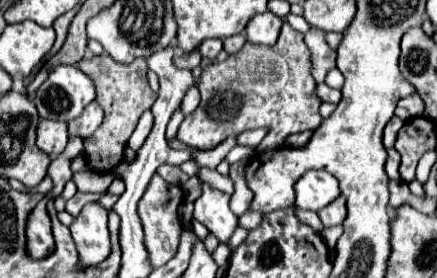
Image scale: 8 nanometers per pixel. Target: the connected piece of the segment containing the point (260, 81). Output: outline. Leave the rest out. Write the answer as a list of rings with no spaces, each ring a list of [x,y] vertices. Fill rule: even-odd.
[[[284,22],[282,34],[274,46],[246,44],[230,60],[204,68],[198,82],[206,84],[200,106],[184,118],[178,130],[178,140],[198,150],[216,148],[228,136],[238,136],[252,128],[268,128],[268,136],[260,150],[276,150],[286,136],[304,130],[316,130],[322,124],[318,112],[320,100],[314,96],[316,82],[312,78],[310,50],[304,44],[304,34]]]

